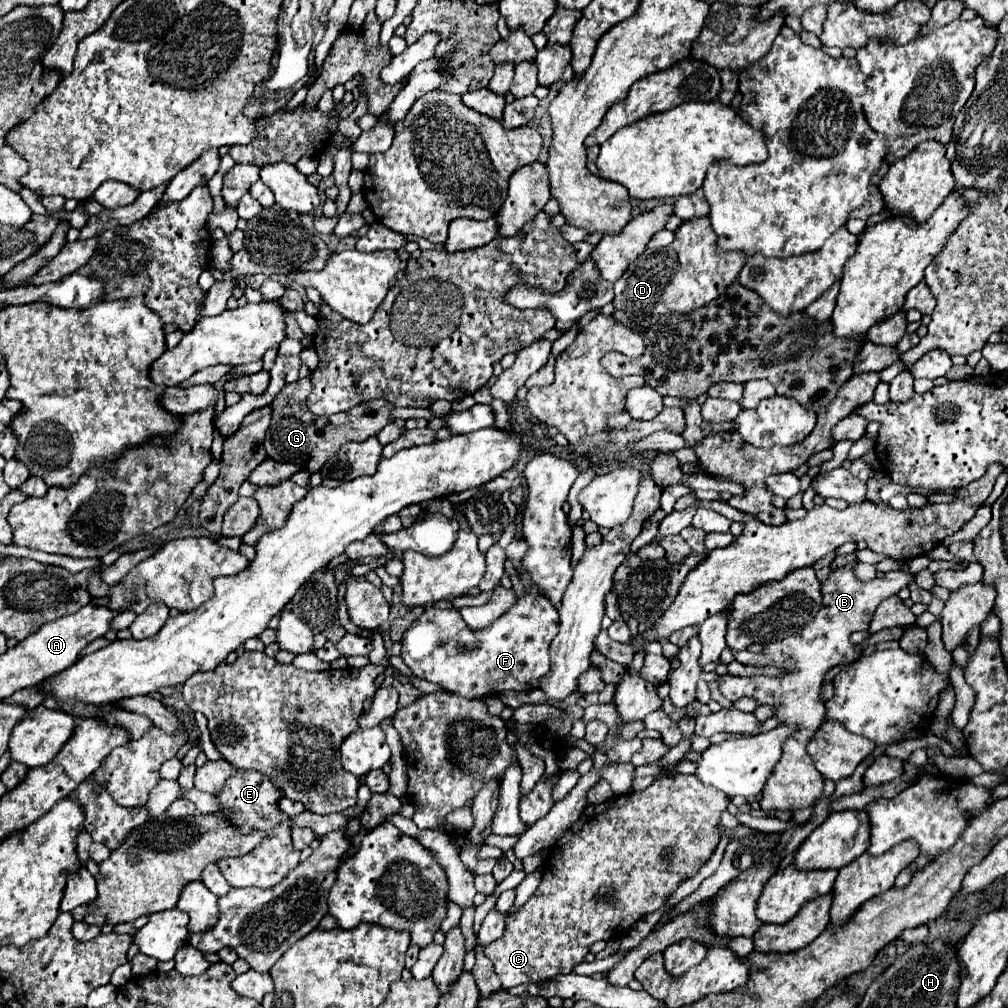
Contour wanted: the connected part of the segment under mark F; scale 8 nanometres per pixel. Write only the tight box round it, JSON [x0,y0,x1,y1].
[402,591,560,699]

